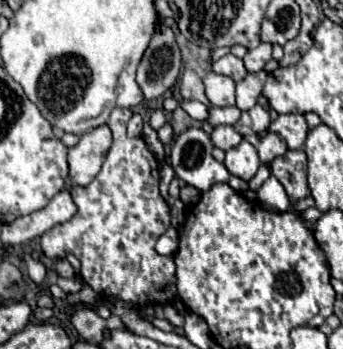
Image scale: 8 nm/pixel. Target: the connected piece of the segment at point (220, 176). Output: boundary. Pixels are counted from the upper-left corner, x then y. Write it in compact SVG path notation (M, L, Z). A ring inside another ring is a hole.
M188 127L172 143L172 169L176 175L196 187L198 191L208 191L214 183L228 181L230 173L224 163L218 163L212 157L210 135L198 127Z

